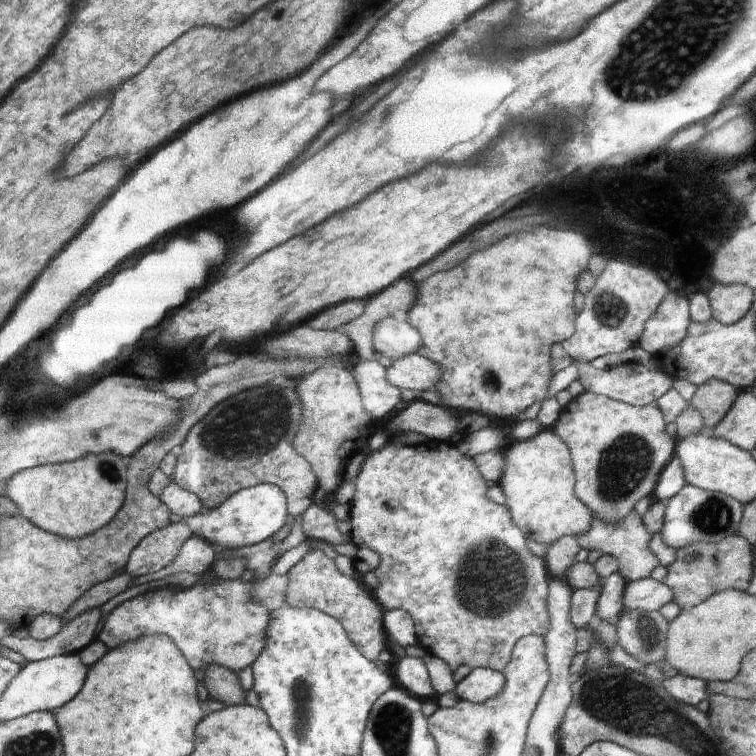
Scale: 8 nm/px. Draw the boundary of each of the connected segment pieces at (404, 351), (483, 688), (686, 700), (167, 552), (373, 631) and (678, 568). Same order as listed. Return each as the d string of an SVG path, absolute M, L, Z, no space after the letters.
M399 316L382 320L374 330L373 348L392 361L417 353L422 344L420 332Z
M477 668L458 681L454 690L460 699L482 703L498 696L502 688L506 688L505 673L489 668Z
M678 673L673 678L664 679L660 686L678 702L688 706L698 706L706 698L706 682L700 678L690 678Z
M176 519L174 524L150 532L132 550L125 572L132 576L156 573L170 566L184 542L193 536L186 522Z
M320 544L312 547L309 555L295 564L288 575L284 600L292 608L318 608L336 620L342 620L342 628L350 632L350 640L370 656L378 660L378 654L384 650L384 630L382 630L382 610L374 600L356 584L356 578L348 578L338 572L334 562L320 550Z
M740 534L717 544L690 544L678 548L675 554L674 562L666 566L668 575L662 583L672 590L672 602L680 606L680 610L696 607L726 589L747 590L753 580L752 546Z

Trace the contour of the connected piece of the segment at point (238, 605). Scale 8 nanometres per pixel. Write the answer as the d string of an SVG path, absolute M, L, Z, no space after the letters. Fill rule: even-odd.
M245 573L238 574L232 580L221 582L210 582L210 584L190 585L183 588L160 588L154 592L146 592L134 598L126 600L112 611L99 638L106 643L109 650L124 646L128 640L138 640L140 636L148 634L166 634L172 640L178 640L178 648L186 652L186 660L194 664L194 672L206 672L208 666L224 666L230 668L235 673L246 666L251 666L262 652L266 644L266 628L270 624L270 612L252 602L250 590L252 590L251 575Z

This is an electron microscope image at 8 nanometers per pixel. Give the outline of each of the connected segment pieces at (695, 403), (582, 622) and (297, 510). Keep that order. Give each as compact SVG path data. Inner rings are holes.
M710 380L697 388L690 405L702 416L707 431L717 427L738 400L733 385Z
M598 582L594 588L573 590L570 620L573 621L578 633L584 631L596 616L597 602L602 594L602 583Z
M266 384L260 388L244 390L232 398L228 398L224 404L216 406L216 418L214 408L206 414L206 420L200 420L194 426L194 432L182 444L181 454L176 458L174 473L170 476L178 486L189 490L198 496L204 509L210 510L220 506L228 496L236 494L248 486L256 484L274 484L285 493L289 502L289 513L292 516L300 516L314 500L316 490L316 474L308 461L300 454L294 452L292 440L296 436L296 430L300 428L302 414L300 414L300 398L296 388L292 386L274 386Z

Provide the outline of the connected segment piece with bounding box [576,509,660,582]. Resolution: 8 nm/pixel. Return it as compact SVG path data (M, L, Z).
M634 509L617 524L607 524L605 521L594 517L594 524L590 532L586 535L576 537L580 548L587 551L598 550L604 554L612 554L614 558L618 558L620 574L627 582L637 581L640 579L648 579L650 572L654 570L658 564L658 558L650 552L651 535L645 528L642 516Z

